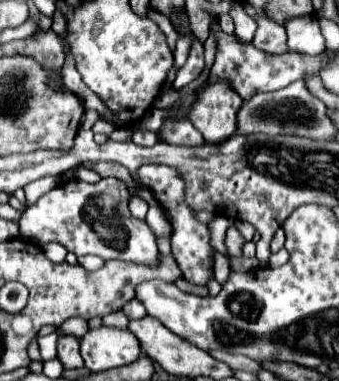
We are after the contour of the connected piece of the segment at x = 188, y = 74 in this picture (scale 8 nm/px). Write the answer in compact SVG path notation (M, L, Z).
M187 34L187 36L193 38L193 44L191 44L191 52L189 52L189 58L187 58L185 66L179 68L177 78L175 78L175 82L173 82L175 90L179 90L181 86L185 86L185 84L189 84L191 80L195 80L195 78L199 76L199 72L203 70L203 66L205 66L205 60L203 60L203 44L201 44L193 34Z

